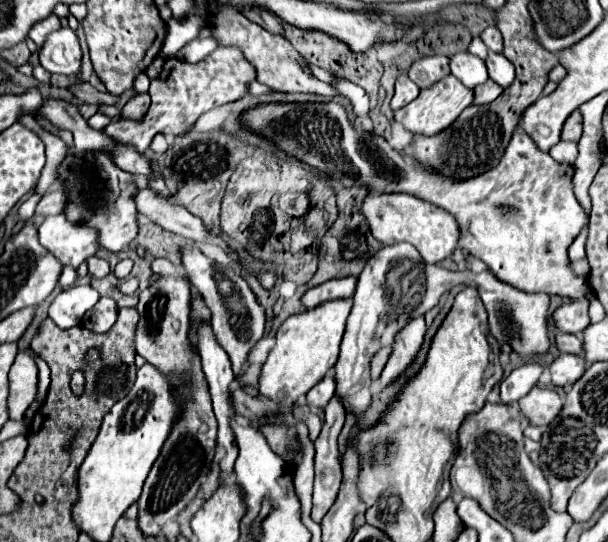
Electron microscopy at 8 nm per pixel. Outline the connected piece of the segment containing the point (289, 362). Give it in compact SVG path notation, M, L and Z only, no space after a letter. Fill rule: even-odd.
M332 300L320 304L314 310L288 316L276 332L276 344L262 364L258 378L258 392L270 398L276 406L292 408L300 396L304 396L320 378L336 364L340 352L340 340L346 328L346 320L352 308L352 300Z

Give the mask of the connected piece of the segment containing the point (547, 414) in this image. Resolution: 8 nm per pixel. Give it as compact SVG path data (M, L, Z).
M534 386L524 398L518 400L518 406L530 426L542 426L550 424L562 410L562 396L554 390Z

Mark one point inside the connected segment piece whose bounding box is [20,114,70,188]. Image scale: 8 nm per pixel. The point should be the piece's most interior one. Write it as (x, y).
(55, 149)

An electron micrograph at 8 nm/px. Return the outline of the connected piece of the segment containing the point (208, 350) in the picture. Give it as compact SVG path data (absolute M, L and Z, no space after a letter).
M200 320L198 324L198 354L202 358L202 370L206 374L206 382L210 386L210 394L212 394L212 404L214 404L214 414L218 418L218 442L226 448L226 456L224 460L220 462L222 466L222 480L220 484L226 484L228 482L228 476L232 474L232 466L234 466L234 460L238 456L238 448L236 448L236 440L232 436L232 430L230 430L230 424L228 420L234 416L234 410L230 406L230 384L234 382L234 372L232 372L232 366L230 366L230 360L228 360L228 354L224 350L220 350L220 344L216 344L216 336L212 332L212 324L208 320Z

